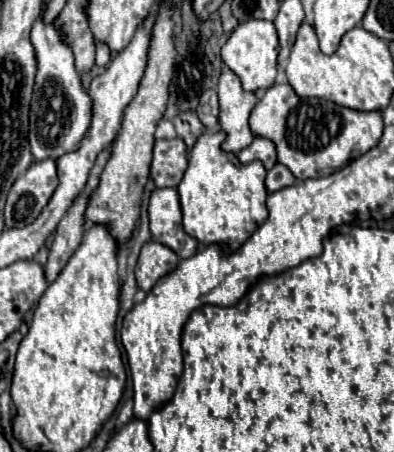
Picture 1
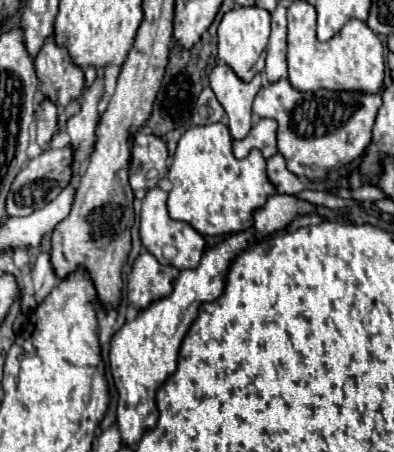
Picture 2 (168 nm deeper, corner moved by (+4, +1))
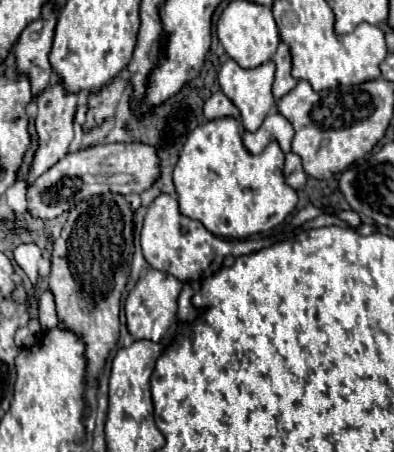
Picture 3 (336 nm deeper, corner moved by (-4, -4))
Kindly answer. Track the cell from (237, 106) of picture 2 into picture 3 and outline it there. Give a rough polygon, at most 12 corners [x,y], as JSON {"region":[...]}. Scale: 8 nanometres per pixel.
{"region":[[228,59],[218,73],[226,97],[256,131],[274,105],[272,59],[244,69]]}

